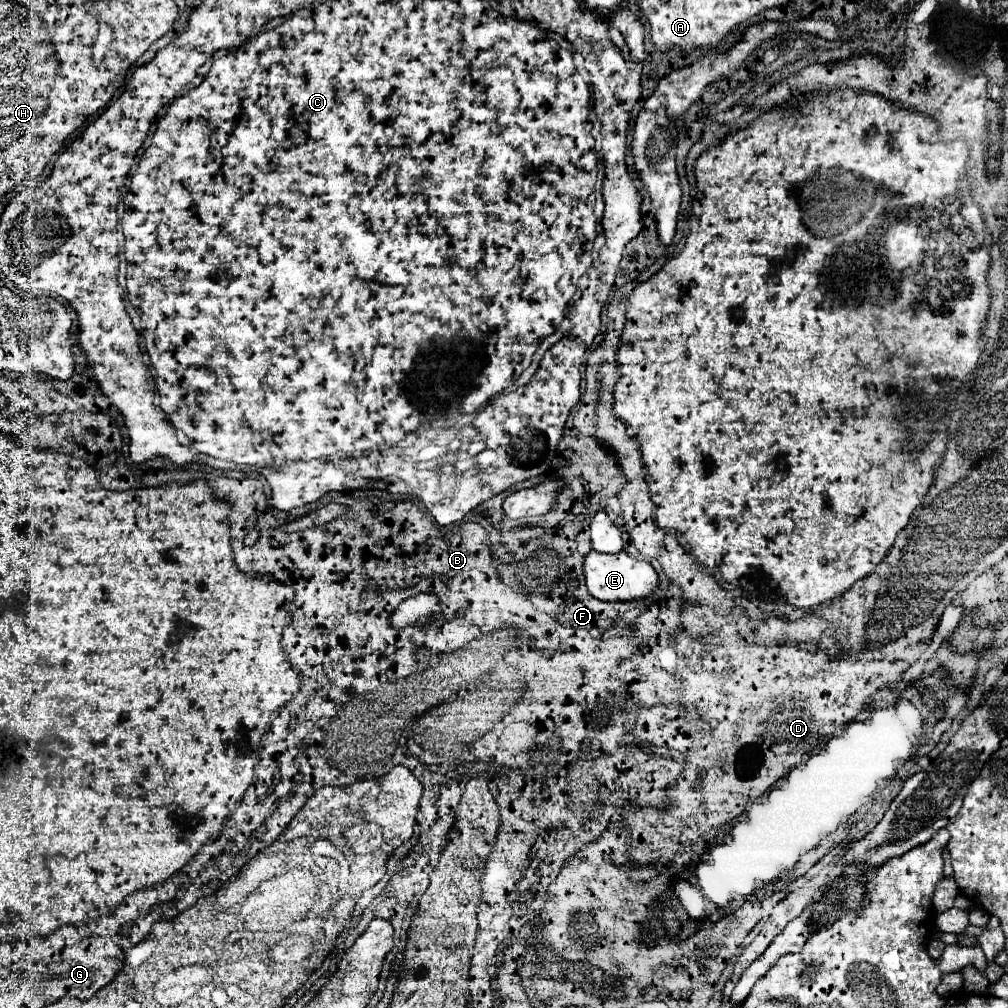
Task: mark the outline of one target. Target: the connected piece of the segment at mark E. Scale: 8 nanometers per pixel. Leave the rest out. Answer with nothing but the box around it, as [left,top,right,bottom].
[584,550,658,602]

